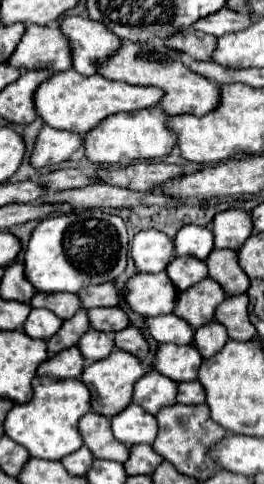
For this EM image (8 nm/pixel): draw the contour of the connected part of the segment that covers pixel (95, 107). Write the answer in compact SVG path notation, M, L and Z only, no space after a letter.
M76 70L58 72L50 78L46 78L38 90L34 92L34 108L36 114L52 128L56 130L68 130L76 134L86 134L94 126L98 126L104 118L116 114L116 112L132 112L132 110L144 110L152 108L160 102L162 90L158 88L140 88L124 82L106 80L98 74L94 76L82 76Z

